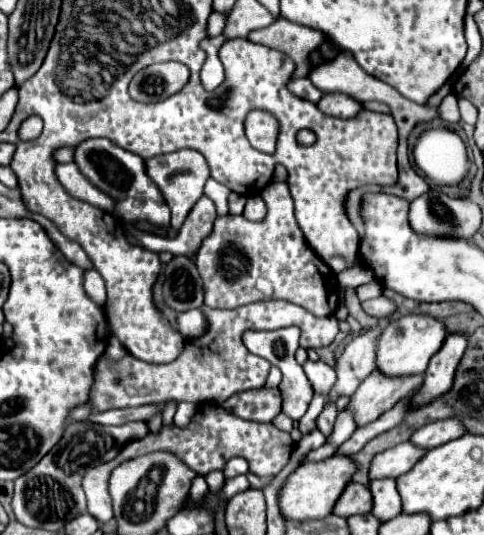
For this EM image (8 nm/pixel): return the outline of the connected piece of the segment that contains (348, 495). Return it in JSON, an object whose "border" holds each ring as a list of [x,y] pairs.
{"border":[[[349,481],[345,491],[341,493],[341,497],[337,499],[333,513],[339,517],[351,517],[351,515],[365,515],[369,513],[373,507],[373,499],[371,499],[371,491],[355,481]]]}

